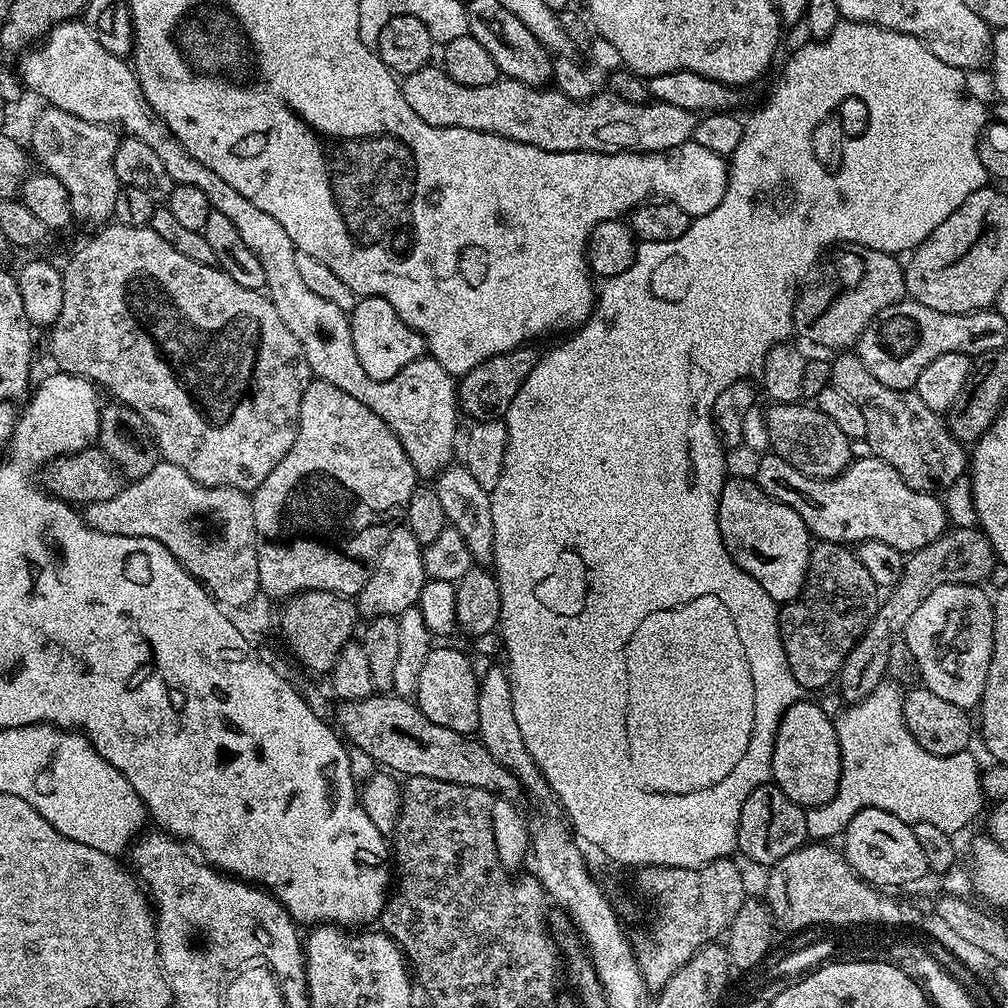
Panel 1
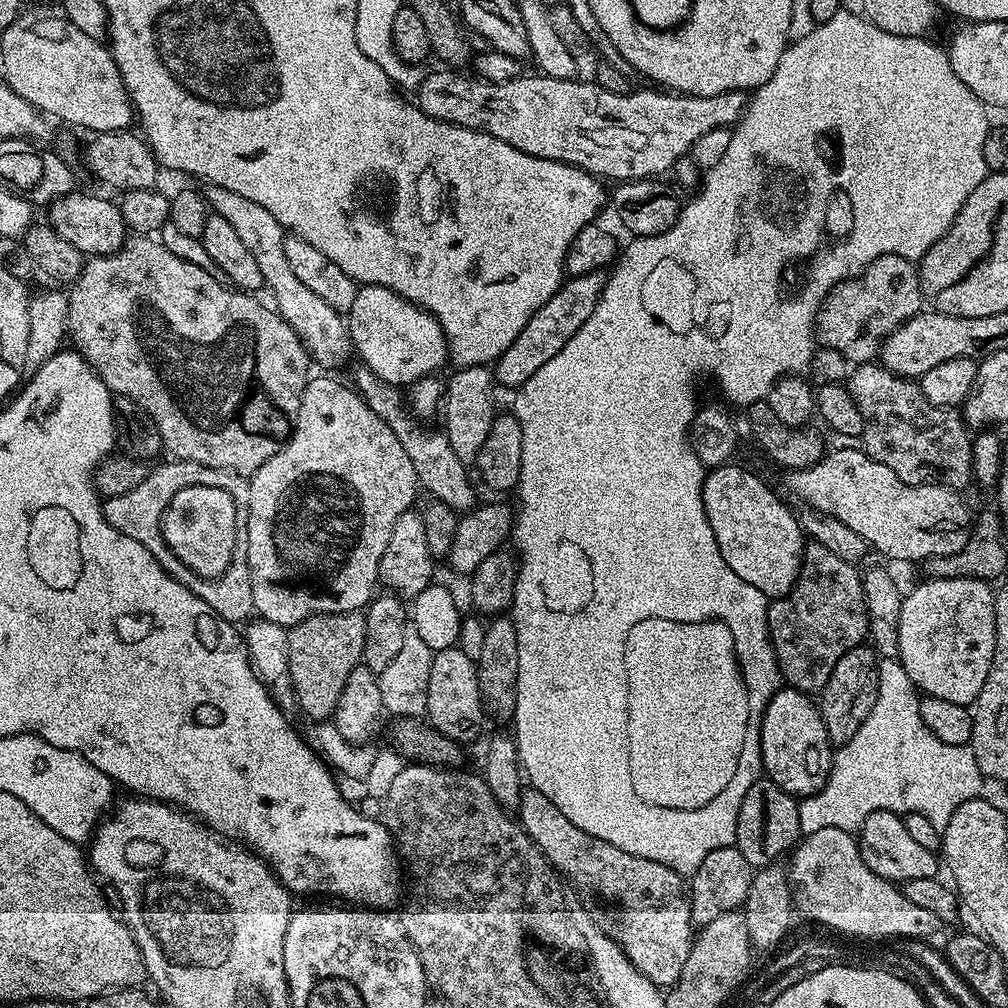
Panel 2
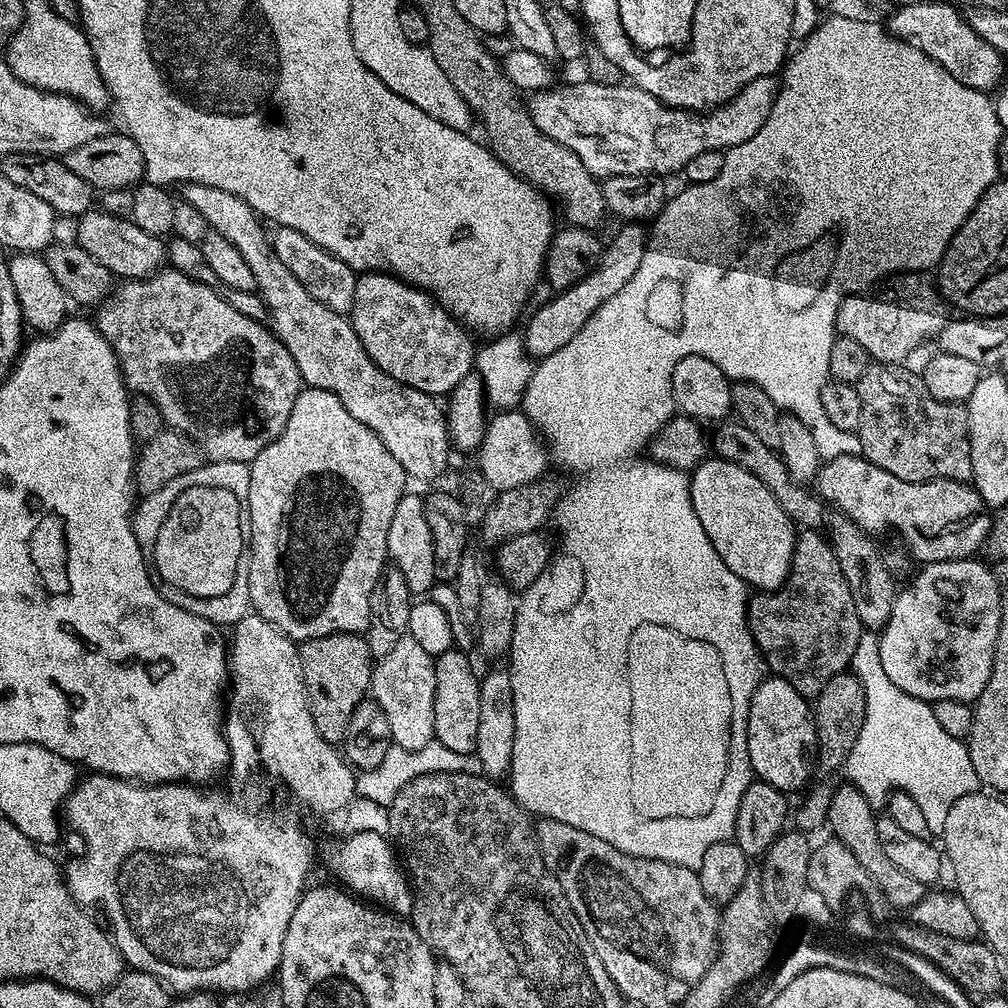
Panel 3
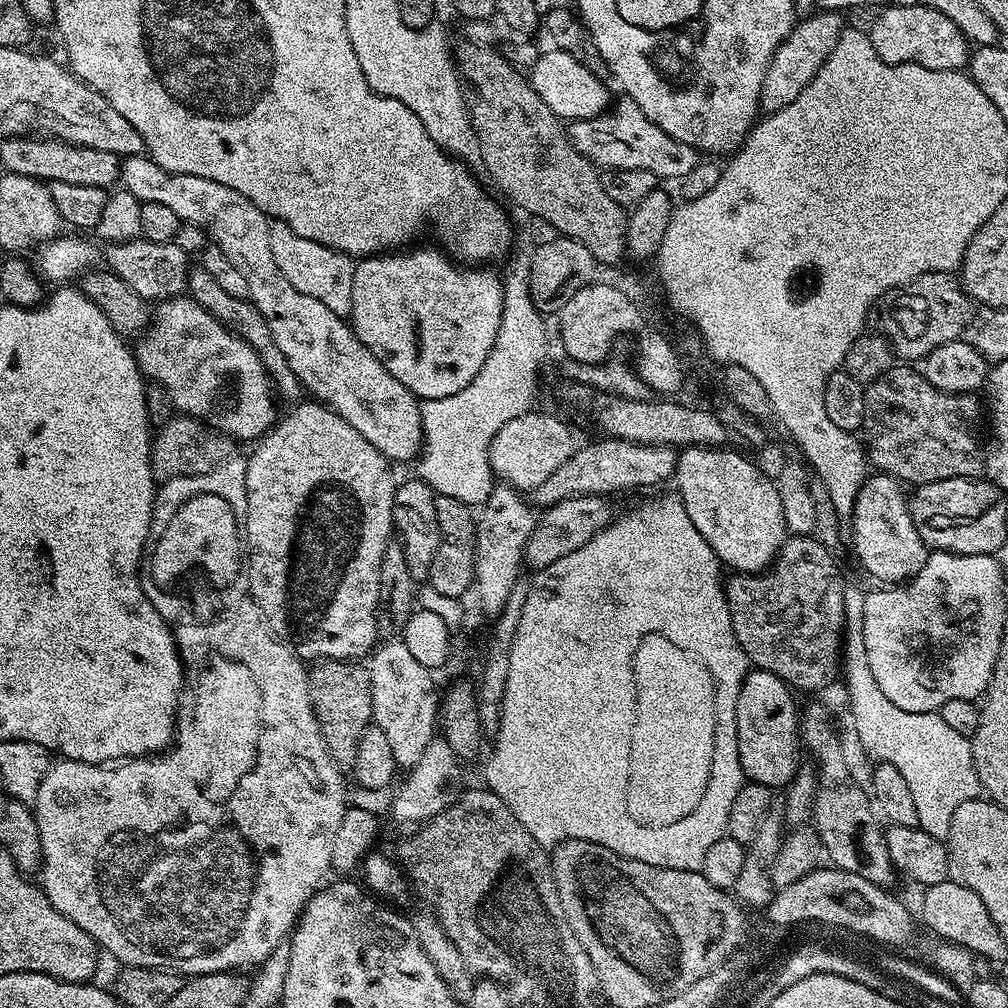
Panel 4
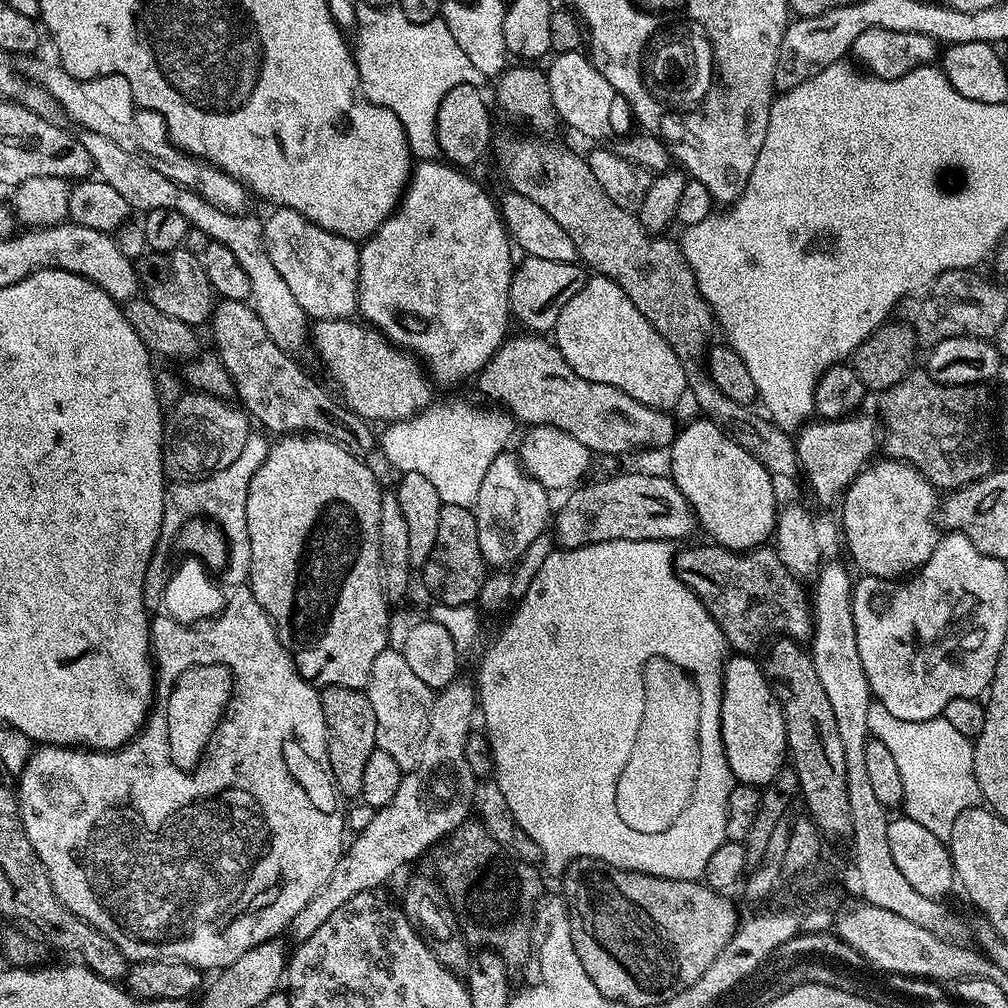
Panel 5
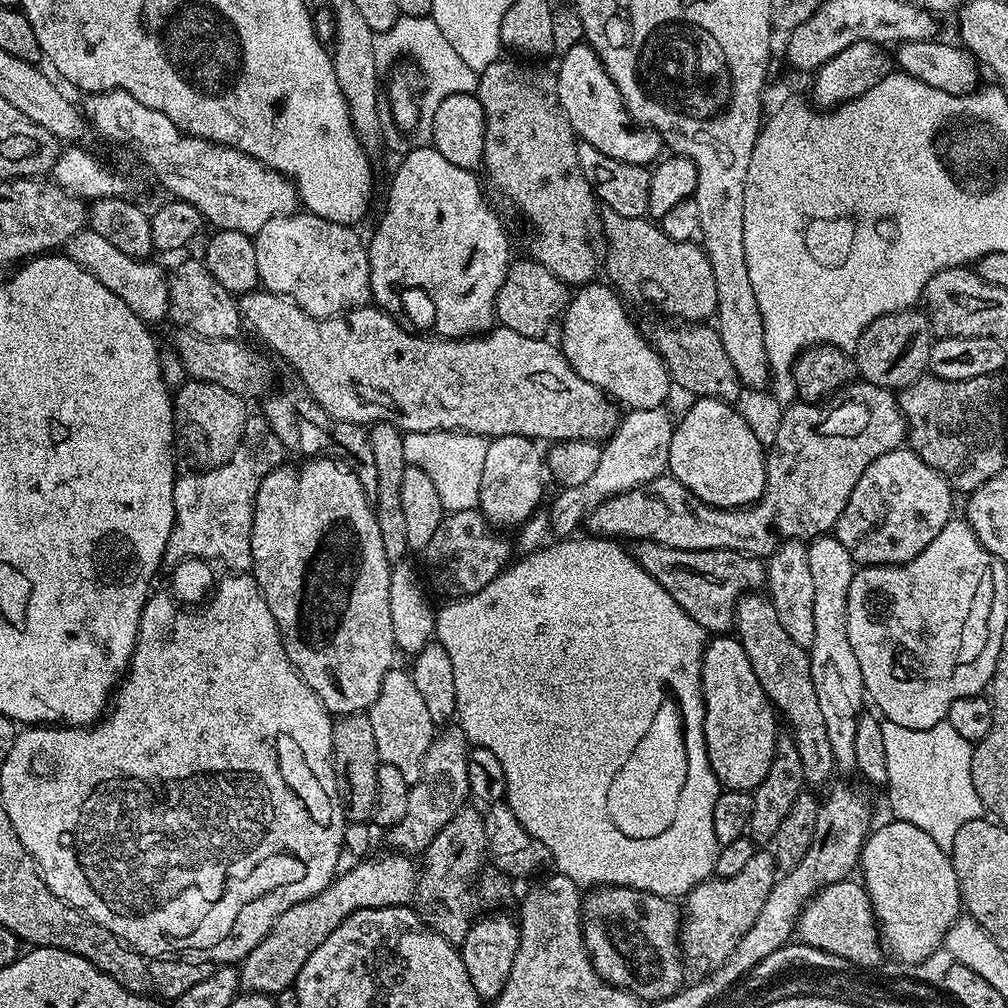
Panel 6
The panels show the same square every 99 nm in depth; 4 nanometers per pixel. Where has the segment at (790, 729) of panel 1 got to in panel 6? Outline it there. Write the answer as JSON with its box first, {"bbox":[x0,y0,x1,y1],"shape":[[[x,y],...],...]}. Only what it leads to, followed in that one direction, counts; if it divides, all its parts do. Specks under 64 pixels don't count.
{"bbox":[700,634,778,792],"shape":[[[716,634],[707,641],[700,685],[704,691],[704,737],[710,766],[727,791],[752,792],[766,778],[770,762],[774,762],[778,713],[735,635]]]}

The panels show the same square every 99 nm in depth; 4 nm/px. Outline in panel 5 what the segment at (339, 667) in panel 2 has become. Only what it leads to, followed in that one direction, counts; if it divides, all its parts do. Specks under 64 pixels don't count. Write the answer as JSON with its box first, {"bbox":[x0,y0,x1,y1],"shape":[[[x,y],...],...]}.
{"bbox":[320,688,376,797],"shape":[[[329,688],[320,692],[322,714],[328,727],[328,757],[336,791],[341,797],[359,797],[362,790],[362,773],[366,762],[376,748],[376,719],[374,706],[370,706],[367,691],[358,688]]]}

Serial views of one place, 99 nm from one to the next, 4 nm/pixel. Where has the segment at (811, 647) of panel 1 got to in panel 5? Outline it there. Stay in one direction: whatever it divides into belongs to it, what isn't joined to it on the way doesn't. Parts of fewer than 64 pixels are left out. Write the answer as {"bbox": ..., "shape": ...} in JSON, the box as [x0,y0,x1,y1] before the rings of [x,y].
{"bbox":[675,542,813,654],"shape":[[[707,542],[697,548],[675,553],[676,574],[706,606],[710,618],[718,622],[728,639],[729,649],[740,654],[756,654],[773,638],[804,642],[812,635],[813,608],[801,581],[778,558],[775,547],[761,546],[747,552],[731,552],[721,544]]]}

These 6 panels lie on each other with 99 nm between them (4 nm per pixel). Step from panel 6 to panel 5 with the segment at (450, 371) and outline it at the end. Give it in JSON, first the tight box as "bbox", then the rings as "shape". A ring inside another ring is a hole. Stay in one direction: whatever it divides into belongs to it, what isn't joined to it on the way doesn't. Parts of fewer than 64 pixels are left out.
{"bbox":[310,318,678,456],"shape":[[[356,318],[317,320],[310,328],[310,344],[316,347],[316,352],[320,355],[320,360],[324,363],[329,378],[336,383],[337,389],[335,388],[335,391],[344,407],[358,413],[363,420],[369,422],[408,420],[412,416],[417,416],[418,413],[423,412],[433,403],[432,387],[434,387],[434,384],[426,371],[425,365],[411,352],[405,352],[404,349],[391,344],[378,329],[367,322],[361,322]],[[520,334],[505,339],[500,349],[490,358],[490,362],[478,373],[480,388],[492,400],[497,400],[499,407],[509,413],[513,421],[524,423],[524,426],[545,424],[558,430],[566,430],[570,438],[578,438],[593,454],[601,452],[604,456],[620,456],[631,448],[664,448],[667,449],[675,440],[678,424],[671,420],[669,413],[662,409],[651,408],[635,401],[629,394],[612,385],[602,382],[587,381],[579,377],[567,365],[566,360],[551,339],[540,334]]]}

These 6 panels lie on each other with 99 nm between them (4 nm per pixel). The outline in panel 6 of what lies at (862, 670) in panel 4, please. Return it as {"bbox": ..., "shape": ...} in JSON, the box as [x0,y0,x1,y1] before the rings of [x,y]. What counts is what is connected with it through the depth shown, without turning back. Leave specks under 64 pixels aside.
{"bbox":[882,720,986,850],"shape":[[[889,720],[882,723],[882,739],[886,746],[886,791],[891,815],[926,830],[938,846],[951,850],[958,830],[986,812],[972,781],[973,741],[962,738],[946,722],[926,730],[910,730]]]}

